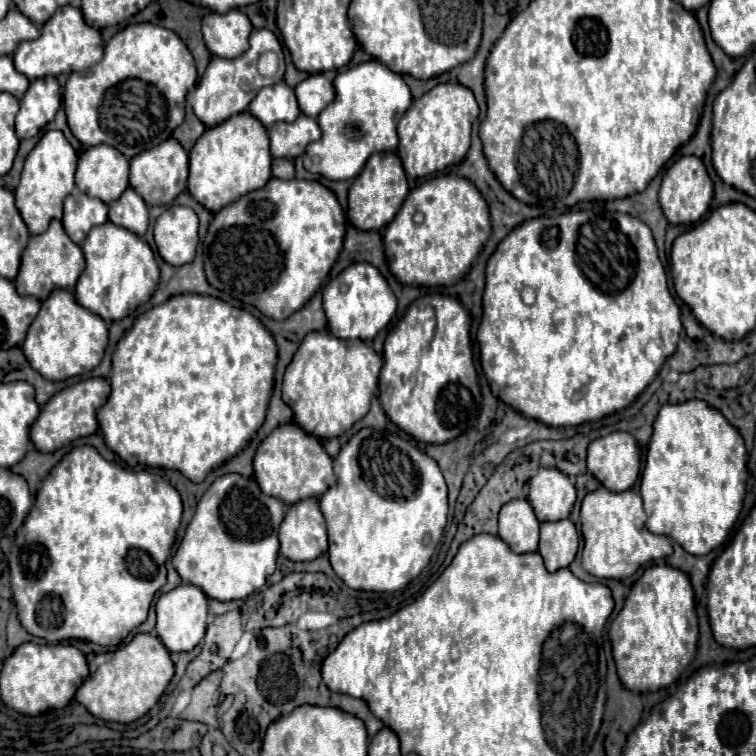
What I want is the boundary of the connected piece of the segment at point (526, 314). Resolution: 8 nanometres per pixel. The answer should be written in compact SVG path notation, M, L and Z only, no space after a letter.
M570 210L558 218L532 218L526 224L514 228L496 248L486 266L486 288L482 296L482 322L478 328L480 344L480 364L492 388L492 394L516 408L526 418L540 420L548 426L578 426L584 422L600 420L610 416L636 400L636 396L656 378L660 366L676 352L678 338L682 332L680 310L668 290L668 278L656 252L656 244L650 228L634 216L628 214L598 214L592 210Z

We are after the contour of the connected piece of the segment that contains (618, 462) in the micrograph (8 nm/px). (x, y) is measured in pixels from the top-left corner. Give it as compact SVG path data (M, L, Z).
M612 432L588 446L588 472L610 492L630 490L640 474L640 450L628 432Z

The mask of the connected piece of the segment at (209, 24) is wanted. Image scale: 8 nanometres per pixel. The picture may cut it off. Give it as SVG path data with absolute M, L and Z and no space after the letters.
M228 10L226 14L210 12L202 18L202 34L212 56L238 58L248 48L252 24L240 10Z

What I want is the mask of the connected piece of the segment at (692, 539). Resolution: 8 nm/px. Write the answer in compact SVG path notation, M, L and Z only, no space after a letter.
M702 400L666 404L658 412L650 438L640 496L652 534L674 538L688 554L704 556L730 534L746 494L744 440L726 418Z

